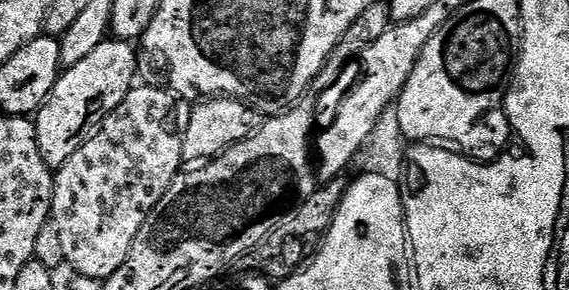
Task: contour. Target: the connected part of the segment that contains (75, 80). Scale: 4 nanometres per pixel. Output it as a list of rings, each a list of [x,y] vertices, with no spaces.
[[[105,40],[94,48],[94,52],[90,52],[90,56],[86,56],[86,60],[67,67],[61,73],[50,96],[34,115],[38,152],[42,152],[42,160],[46,160],[52,171],[66,164],[66,160],[70,160],[70,156],[74,156],[74,152],[86,144],[86,140],[100,131],[106,116],[110,116],[110,112],[114,112],[114,108],[126,100],[138,82],[136,62],[138,66],[138,50],[133,43]]]

